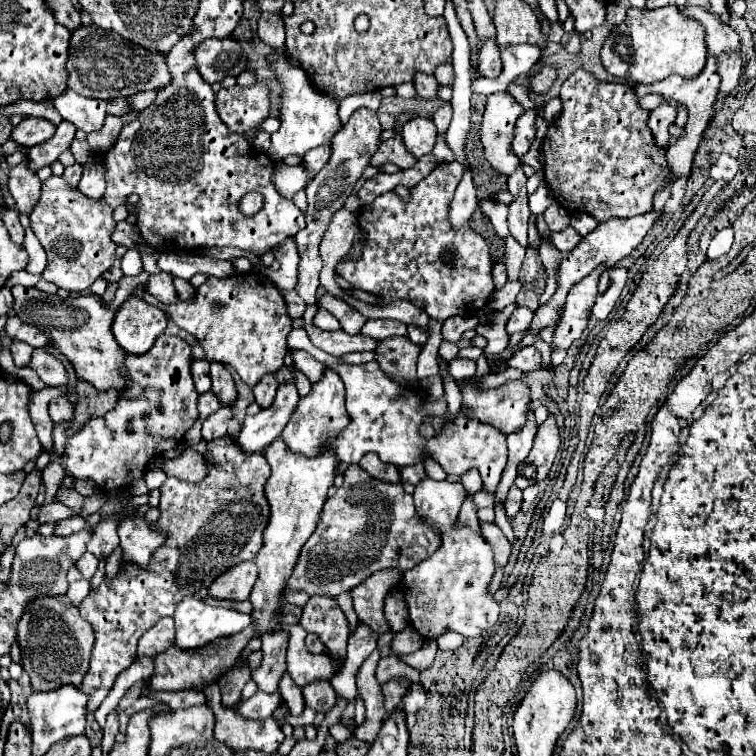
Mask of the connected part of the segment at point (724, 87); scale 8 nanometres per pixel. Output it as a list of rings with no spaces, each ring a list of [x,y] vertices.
[[[717,58],[719,60],[719,70],[721,70],[721,86],[719,86],[719,94],[717,94],[717,102],[715,102],[715,110],[723,104],[723,100],[733,92],[733,88],[739,82],[741,76],[741,58]]]

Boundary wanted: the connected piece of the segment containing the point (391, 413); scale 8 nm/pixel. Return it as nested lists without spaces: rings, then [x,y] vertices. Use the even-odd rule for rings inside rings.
[[[313,344],[307,348],[307,352],[323,362],[329,370],[337,372],[339,378],[345,384],[347,390],[347,410],[351,416],[349,426],[345,428],[345,434],[337,440],[335,446],[335,456],[347,464],[357,464],[367,452],[375,452],[381,462],[393,464],[397,468],[405,468],[411,464],[417,464],[419,460],[435,460],[441,464],[441,468],[447,474],[465,474],[471,468],[477,468],[483,480],[483,488],[473,496],[477,508],[493,506],[495,504],[495,492],[497,484],[501,480],[503,468],[507,464],[507,446],[505,446],[505,436],[491,426],[481,424],[479,420],[469,418],[463,410],[459,410],[453,418],[449,414],[445,398],[433,398],[429,394],[419,396],[415,390],[407,390],[393,382],[377,362],[367,362],[367,364],[347,364]],[[427,418],[441,418],[443,428],[437,436],[433,438],[421,438],[419,426]]]

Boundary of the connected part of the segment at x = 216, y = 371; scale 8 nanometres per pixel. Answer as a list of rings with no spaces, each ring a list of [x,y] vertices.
[[[211,362],[211,380],[213,380],[211,390],[215,392],[219,402],[223,406],[233,406],[235,398],[237,398],[237,390],[235,390],[235,384],[233,384],[229,370],[219,362]]]

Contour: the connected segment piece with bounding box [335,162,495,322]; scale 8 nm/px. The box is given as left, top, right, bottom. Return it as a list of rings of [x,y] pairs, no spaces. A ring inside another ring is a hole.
[[[459,162],[437,164],[433,172],[411,188],[411,200],[403,202],[395,192],[381,194],[375,198],[373,206],[363,206],[359,214],[359,226],[365,234],[361,256],[339,262],[335,272],[345,278],[351,288],[375,294],[379,298],[377,306],[387,306],[395,300],[407,300],[417,308],[425,310],[429,318],[445,322],[451,316],[475,316],[479,310],[487,308],[491,294],[495,292],[493,276],[491,276],[491,254],[485,238],[463,226],[455,230],[449,222],[449,204],[453,200],[455,188],[463,176],[463,166]]]

